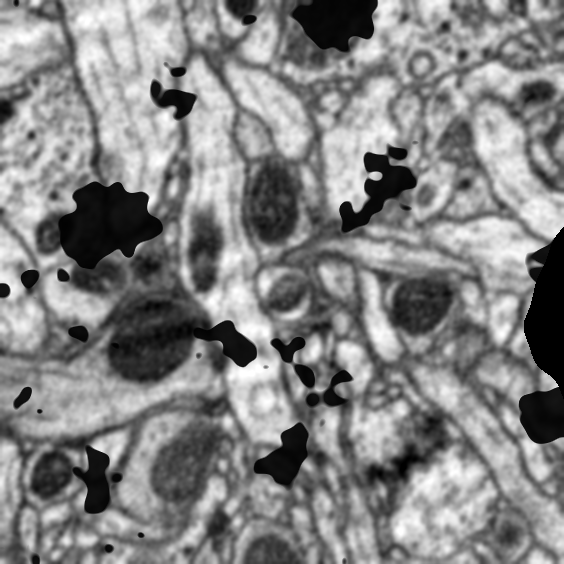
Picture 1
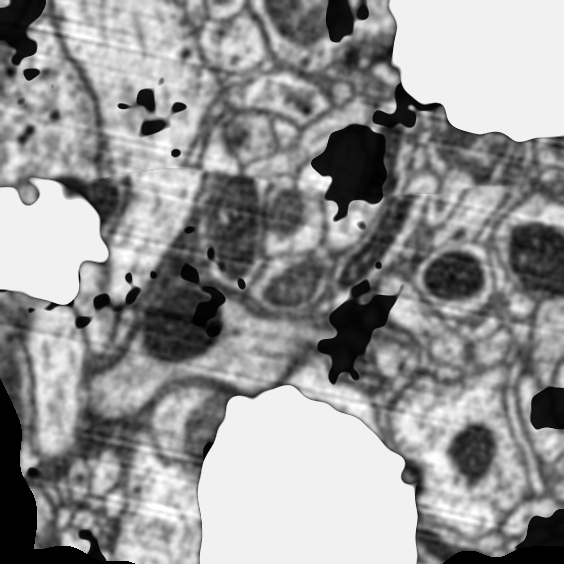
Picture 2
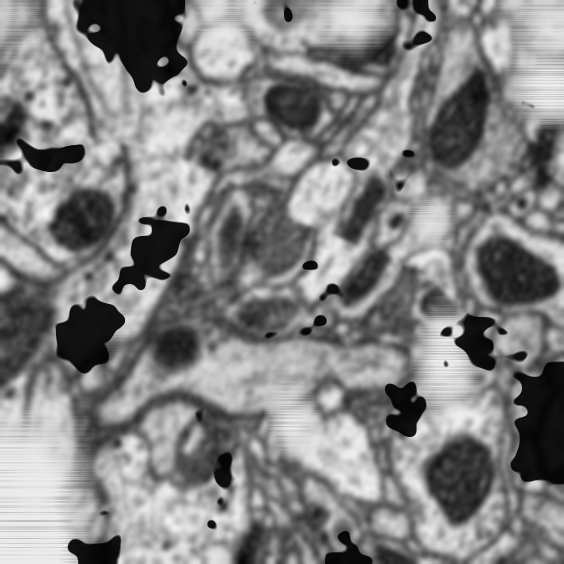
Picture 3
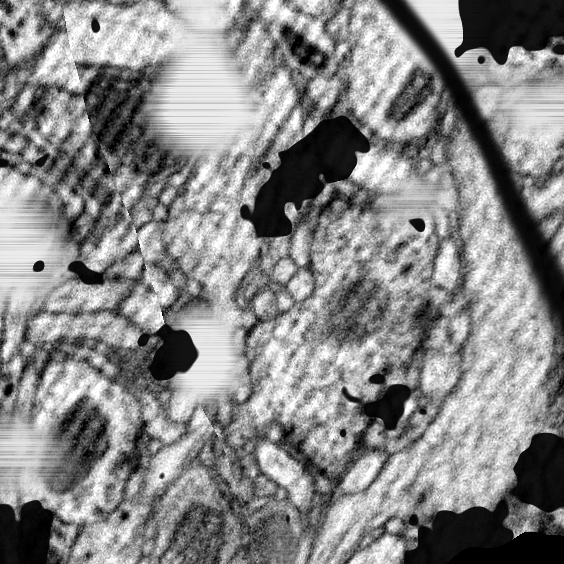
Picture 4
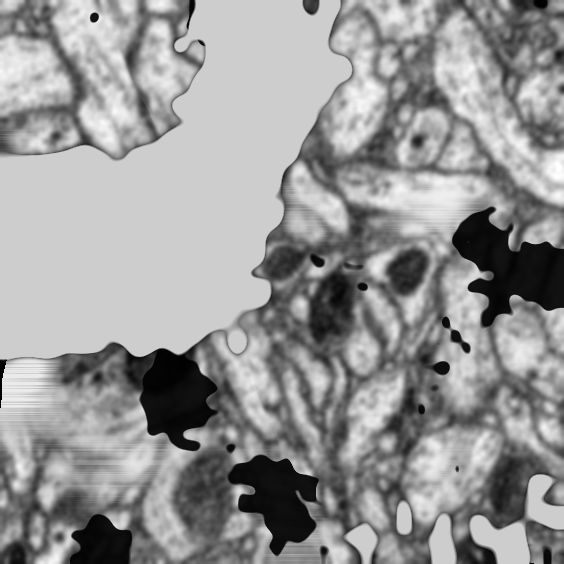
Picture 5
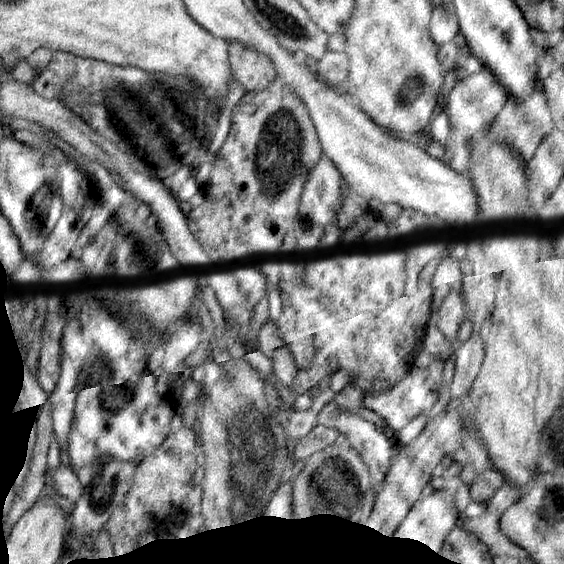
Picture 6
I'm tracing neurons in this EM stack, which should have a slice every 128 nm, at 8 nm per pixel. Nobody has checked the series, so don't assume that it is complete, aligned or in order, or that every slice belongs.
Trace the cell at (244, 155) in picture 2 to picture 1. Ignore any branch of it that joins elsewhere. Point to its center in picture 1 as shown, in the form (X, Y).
(252, 136)

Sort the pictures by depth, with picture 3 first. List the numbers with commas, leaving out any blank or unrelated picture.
3, 2, 1, 5, 6, 4

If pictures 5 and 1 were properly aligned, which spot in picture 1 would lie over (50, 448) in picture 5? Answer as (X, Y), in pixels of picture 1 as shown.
(34, 422)

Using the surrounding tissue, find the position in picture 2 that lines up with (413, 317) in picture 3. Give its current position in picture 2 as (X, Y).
(423, 290)

